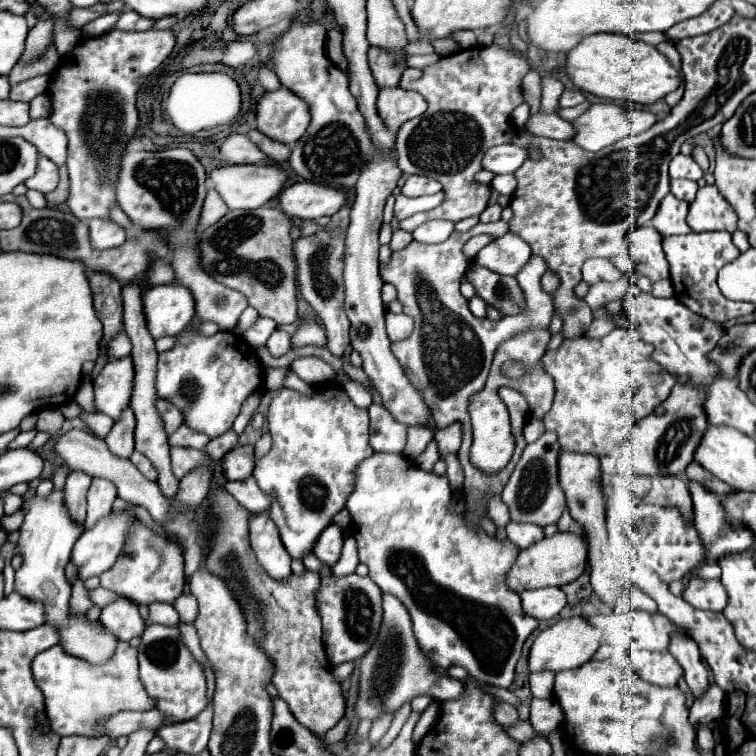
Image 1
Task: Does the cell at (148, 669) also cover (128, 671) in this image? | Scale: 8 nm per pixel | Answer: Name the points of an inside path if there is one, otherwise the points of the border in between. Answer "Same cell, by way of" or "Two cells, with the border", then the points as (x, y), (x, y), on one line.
Two cells, with the border (137, 648), (139, 675), (147, 693), (155, 699), (156, 708)

